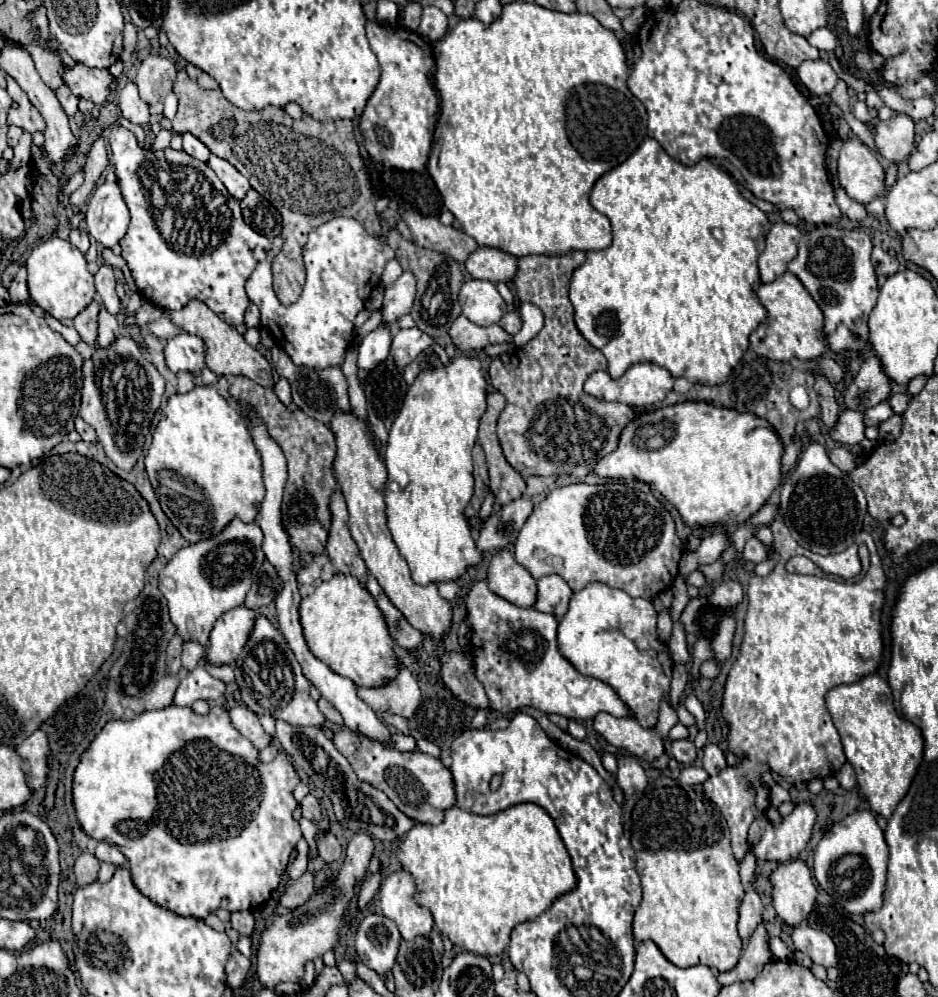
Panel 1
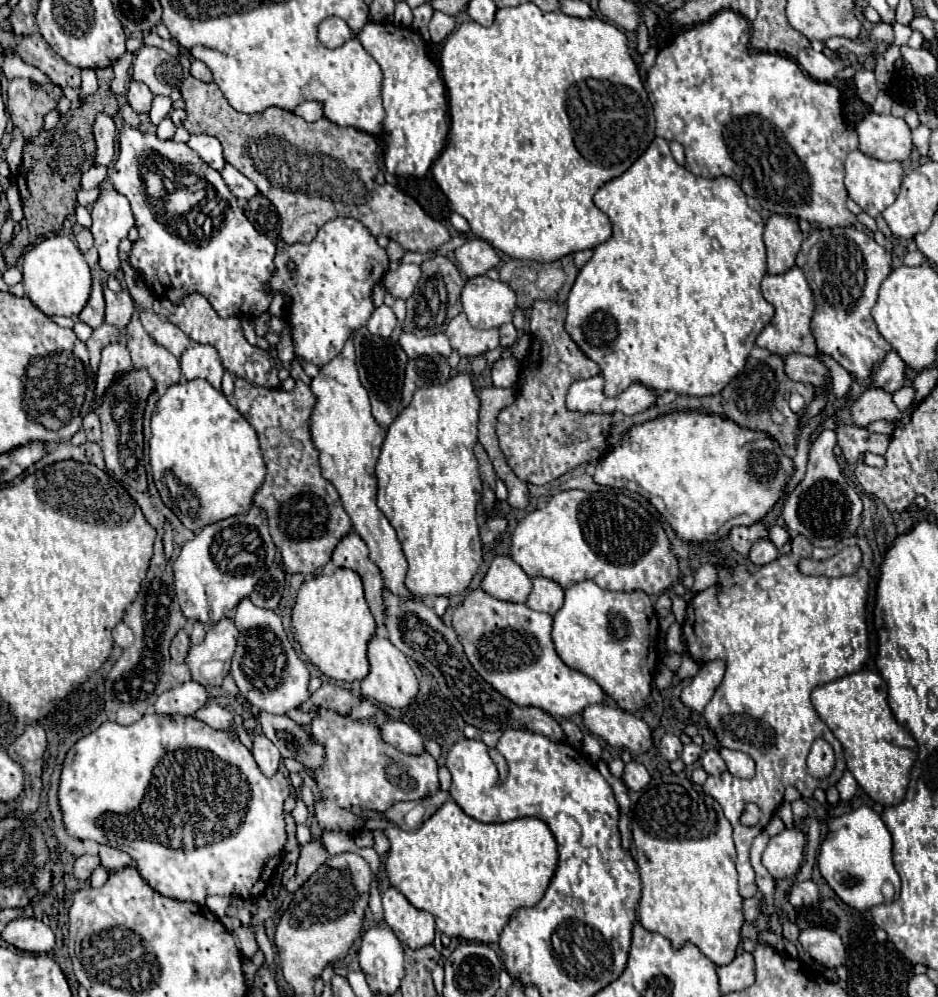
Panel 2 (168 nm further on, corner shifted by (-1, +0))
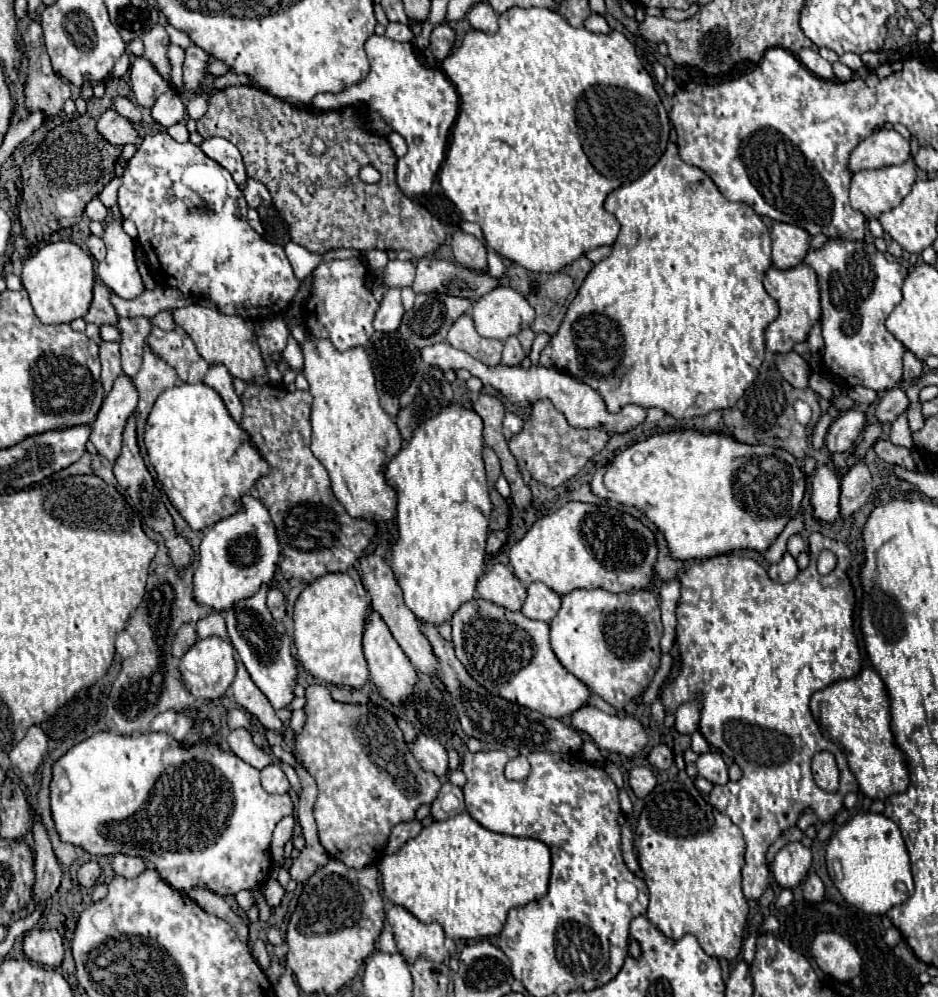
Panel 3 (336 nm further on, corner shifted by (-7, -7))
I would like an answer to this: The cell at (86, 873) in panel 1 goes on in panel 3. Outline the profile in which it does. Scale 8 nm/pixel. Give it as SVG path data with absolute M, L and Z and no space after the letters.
M85 862L77 872L77 880L81 886L95 886L99 876L101 876L101 868L97 862Z

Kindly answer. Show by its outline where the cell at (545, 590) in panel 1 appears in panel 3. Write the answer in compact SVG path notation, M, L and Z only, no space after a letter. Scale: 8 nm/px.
M533 582L527 588L529 592L521 612L533 620L551 622L557 610L561 608L561 596L555 594L551 588L547 588L543 582Z

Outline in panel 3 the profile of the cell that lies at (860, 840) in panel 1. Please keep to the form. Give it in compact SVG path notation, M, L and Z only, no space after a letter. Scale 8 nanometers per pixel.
M883 814L855 816L833 834L827 846L827 870L843 898L867 914L885 914L914 892L909 854L899 826Z

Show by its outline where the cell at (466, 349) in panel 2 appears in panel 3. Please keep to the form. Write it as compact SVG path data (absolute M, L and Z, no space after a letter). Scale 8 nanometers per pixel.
M469 314L459 316L459 320L451 326L447 342L453 348L463 350L463 352L471 354L473 358L477 358L489 366L495 366L501 362L503 342L501 340L487 340L487 338L479 336Z

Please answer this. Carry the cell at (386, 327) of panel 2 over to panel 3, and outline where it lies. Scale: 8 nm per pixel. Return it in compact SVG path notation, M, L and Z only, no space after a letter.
M389 286L385 296L379 302L379 310L373 320L373 328L377 332L395 332L403 318L403 304L401 304L401 288Z

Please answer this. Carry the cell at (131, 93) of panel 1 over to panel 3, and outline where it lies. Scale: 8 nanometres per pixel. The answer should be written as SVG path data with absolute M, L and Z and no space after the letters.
M137 56L131 62L129 74L131 74L131 90L135 94L135 100L145 108L151 108L159 94L173 88L171 82L163 80L163 76L159 76L157 68L143 56Z

